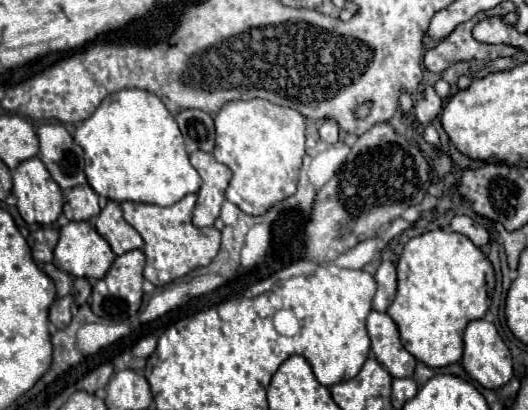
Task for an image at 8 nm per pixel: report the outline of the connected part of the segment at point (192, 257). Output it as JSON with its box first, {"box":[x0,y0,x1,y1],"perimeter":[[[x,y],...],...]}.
{"box":[121,194,221,288],"perimeter":[[[187,194],[183,200],[179,200],[173,206],[167,206],[167,208],[153,206],[153,204],[137,204],[137,202],[123,202],[121,204],[125,220],[145,240],[145,248],[143,248],[143,252],[147,256],[145,278],[159,288],[171,284],[177,278],[191,274],[197,268],[209,266],[209,262],[219,252],[221,232],[213,226],[197,228],[191,224],[191,212],[193,212],[195,202],[197,202],[197,194]]]}

